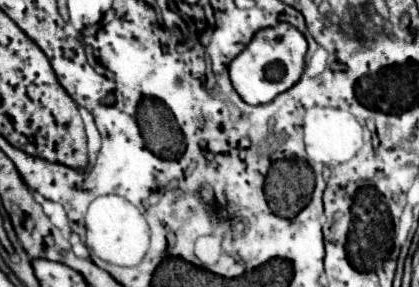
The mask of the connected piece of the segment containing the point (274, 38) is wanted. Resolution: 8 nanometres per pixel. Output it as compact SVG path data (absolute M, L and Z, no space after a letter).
M278 24L274 28L260 30L252 42L240 52L230 64L230 80L240 98L248 104L268 104L278 94L294 86L304 72L304 56L306 56L306 38L292 24Z

